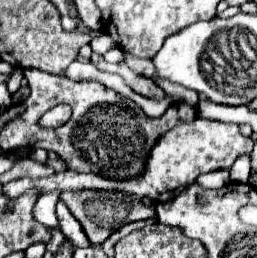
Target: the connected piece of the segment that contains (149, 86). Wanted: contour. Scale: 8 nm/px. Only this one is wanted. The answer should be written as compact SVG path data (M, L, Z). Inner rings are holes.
M101 61L96 63L96 67L101 71L110 71L110 73L118 73L128 87L132 87L136 93L144 95L144 97L150 97L150 99L162 99L166 93L150 79L146 77L138 77L134 71L128 69L126 63L107 63L106 61Z

